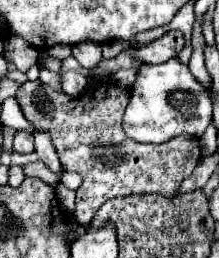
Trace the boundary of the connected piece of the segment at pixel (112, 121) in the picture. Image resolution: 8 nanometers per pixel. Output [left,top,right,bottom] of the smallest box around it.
[16,81,202,225]

